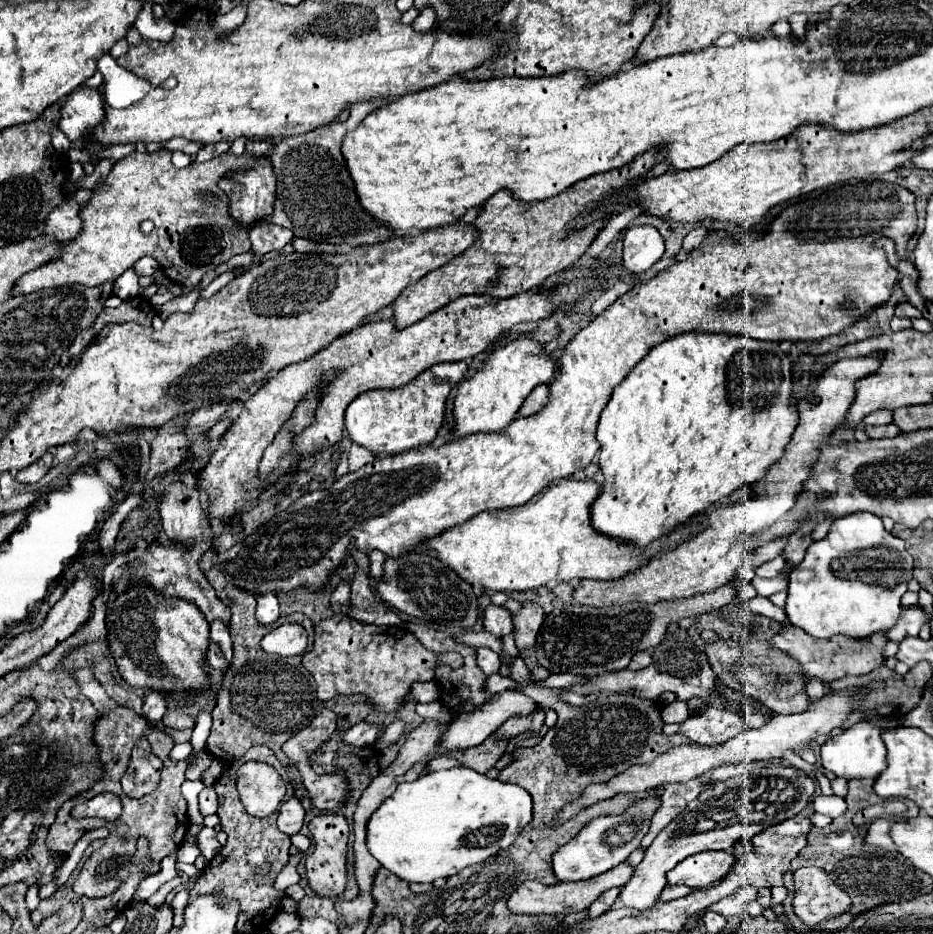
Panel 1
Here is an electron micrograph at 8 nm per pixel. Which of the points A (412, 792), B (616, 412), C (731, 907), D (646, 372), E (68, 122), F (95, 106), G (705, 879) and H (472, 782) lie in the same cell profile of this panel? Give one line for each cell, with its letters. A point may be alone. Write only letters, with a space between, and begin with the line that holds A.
A H
B D
C
E F
G

